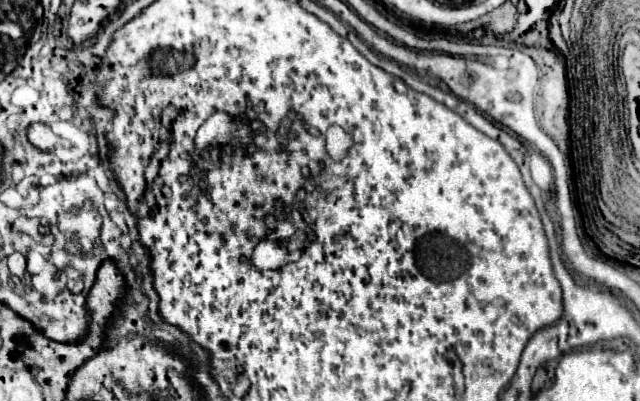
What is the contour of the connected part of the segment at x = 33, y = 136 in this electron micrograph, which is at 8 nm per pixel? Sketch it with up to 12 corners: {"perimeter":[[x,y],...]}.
{"perimeter":[[32,124],[28,140],[40,150],[54,150],[62,140],[46,126]]}

